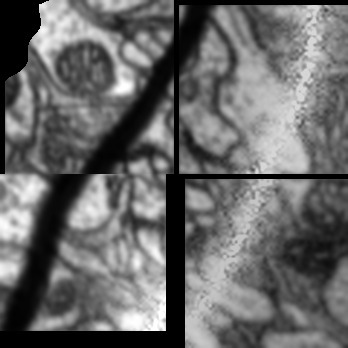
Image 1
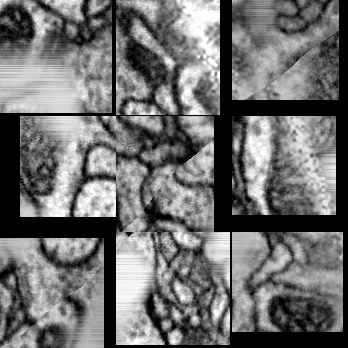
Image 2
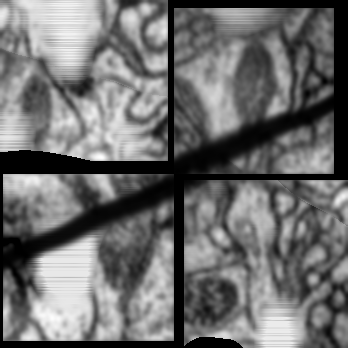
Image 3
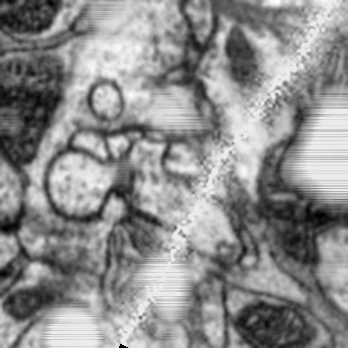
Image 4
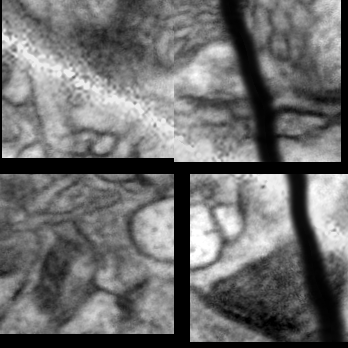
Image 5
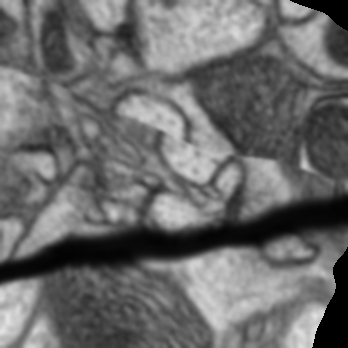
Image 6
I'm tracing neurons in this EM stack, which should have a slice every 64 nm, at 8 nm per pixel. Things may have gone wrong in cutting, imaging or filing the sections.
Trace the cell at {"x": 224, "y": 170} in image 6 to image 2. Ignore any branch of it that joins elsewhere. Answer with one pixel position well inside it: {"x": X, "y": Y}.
{"x": 102, "y": 161}

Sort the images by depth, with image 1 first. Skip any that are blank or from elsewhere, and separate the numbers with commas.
1, 6, 5, 4, 3, 2

